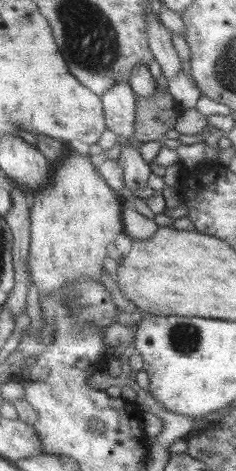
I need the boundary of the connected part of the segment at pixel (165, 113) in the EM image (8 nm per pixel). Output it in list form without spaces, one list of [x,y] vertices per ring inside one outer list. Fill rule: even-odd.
[[[157,87],[155,94],[148,99],[138,98],[134,120],[134,141],[144,144],[151,141],[162,141],[164,132],[174,128],[178,118],[176,102],[168,91]]]

